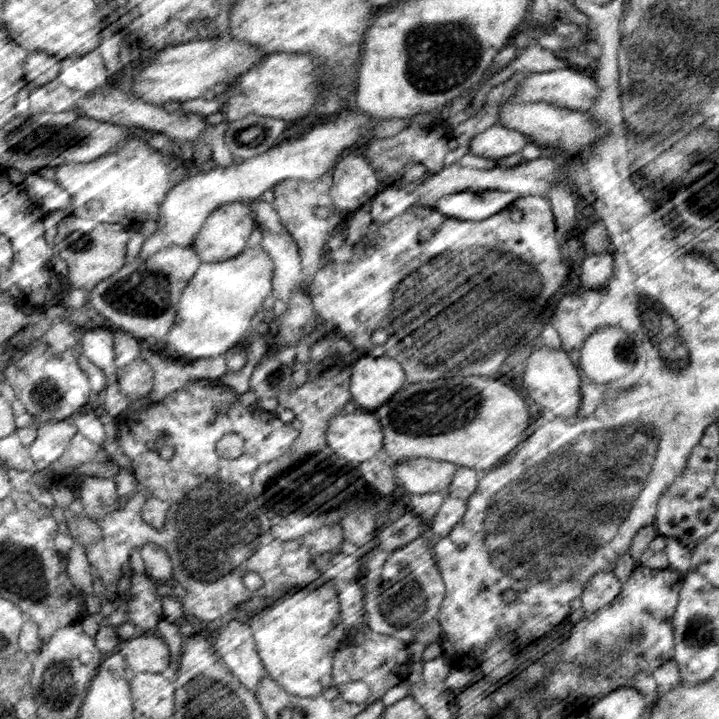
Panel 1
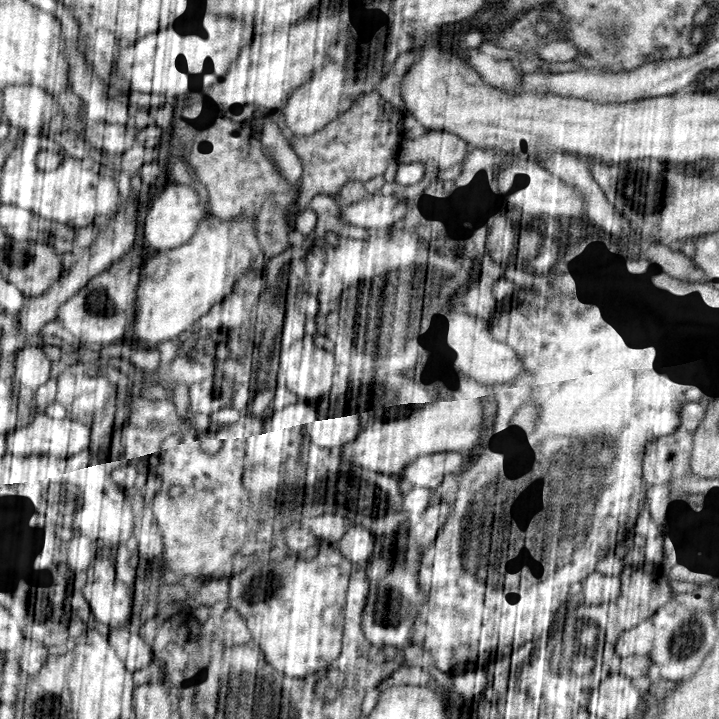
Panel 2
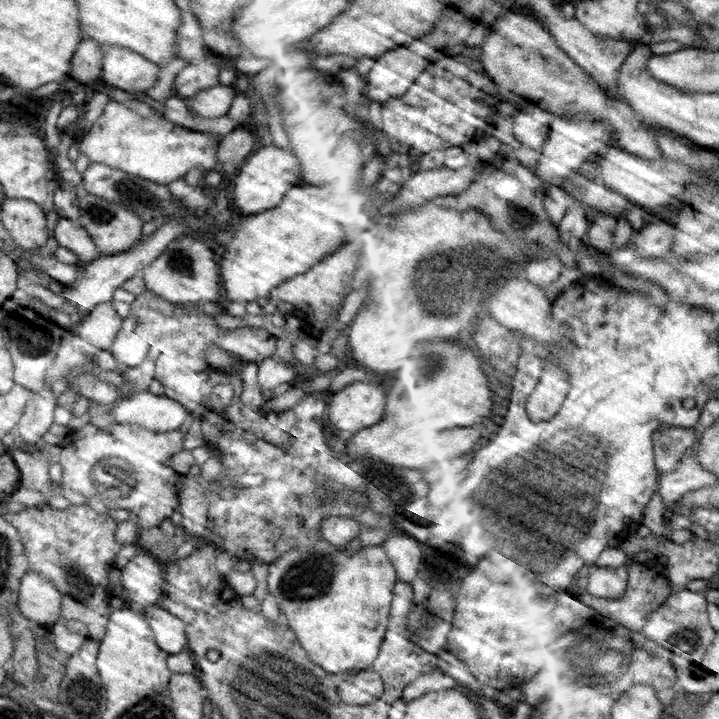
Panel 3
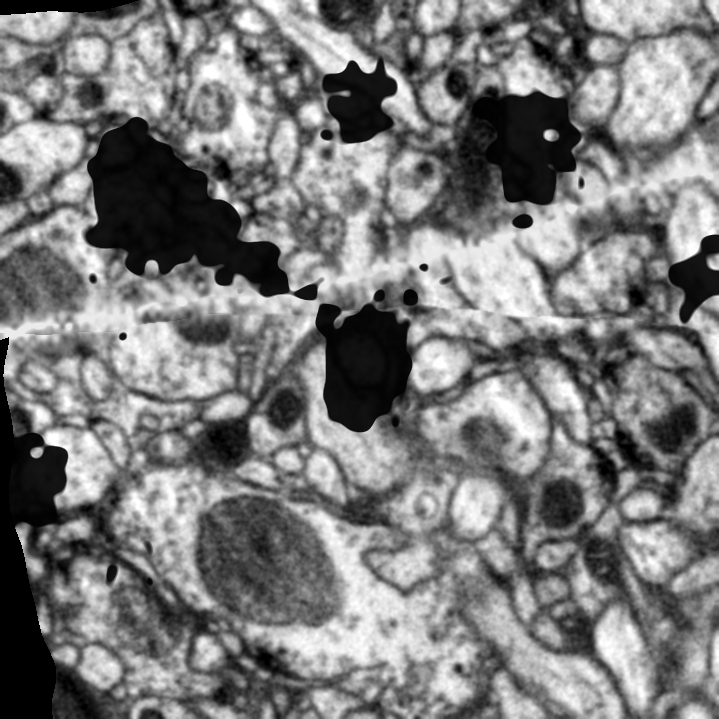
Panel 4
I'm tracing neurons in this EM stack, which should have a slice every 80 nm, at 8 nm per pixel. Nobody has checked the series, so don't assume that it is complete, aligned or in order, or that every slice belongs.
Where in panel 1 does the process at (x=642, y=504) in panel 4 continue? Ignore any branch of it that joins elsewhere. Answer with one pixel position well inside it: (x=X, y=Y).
(x=496, y=142)

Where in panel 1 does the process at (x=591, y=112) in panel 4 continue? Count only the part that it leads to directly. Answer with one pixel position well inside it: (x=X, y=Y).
(x=87, y=73)

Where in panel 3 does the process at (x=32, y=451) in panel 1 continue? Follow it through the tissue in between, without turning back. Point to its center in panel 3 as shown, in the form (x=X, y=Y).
(x=158, y=412)

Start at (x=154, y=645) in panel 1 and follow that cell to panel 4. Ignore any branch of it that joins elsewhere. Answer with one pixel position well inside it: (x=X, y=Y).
(x=71, y=188)

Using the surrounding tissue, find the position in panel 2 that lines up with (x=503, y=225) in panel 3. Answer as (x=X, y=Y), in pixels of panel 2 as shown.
(x=429, y=254)

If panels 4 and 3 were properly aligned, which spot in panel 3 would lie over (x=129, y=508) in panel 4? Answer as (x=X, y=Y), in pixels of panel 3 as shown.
(x=491, y=677)

